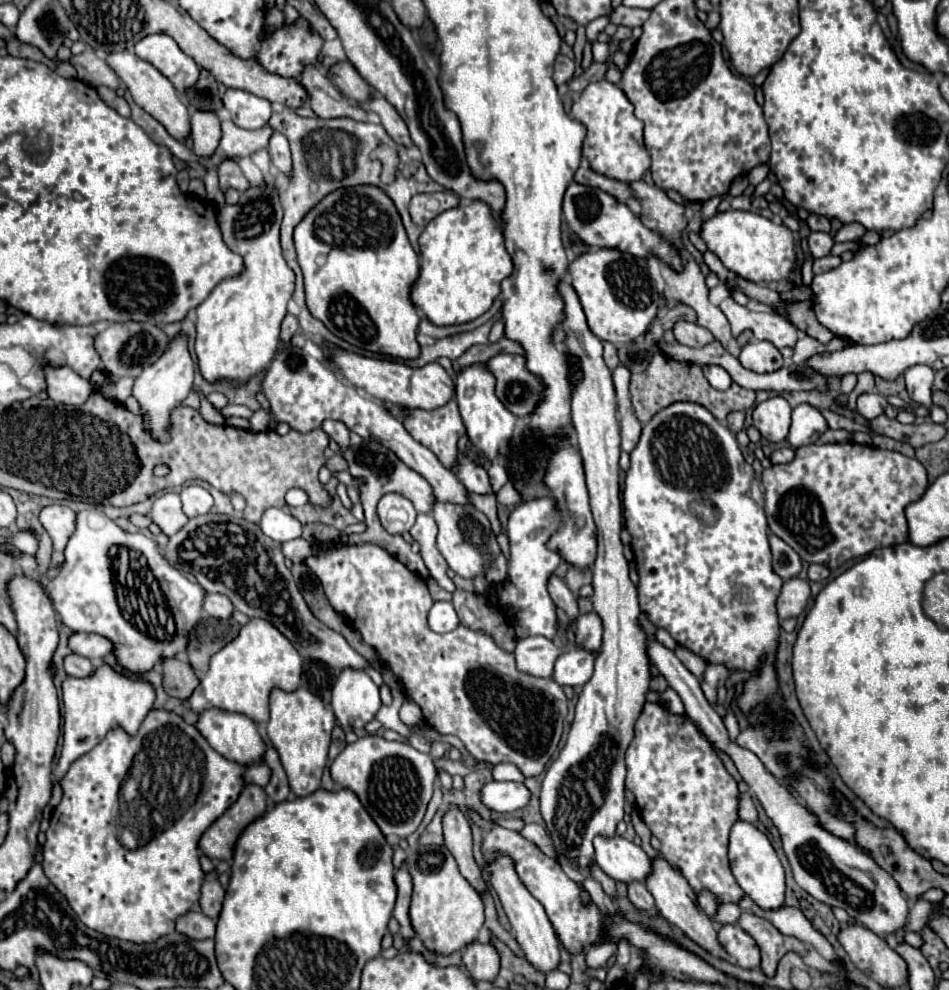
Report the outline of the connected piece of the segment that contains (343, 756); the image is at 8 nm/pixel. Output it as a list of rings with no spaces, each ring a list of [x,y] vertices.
[[[367,735],[349,743],[331,763],[331,779],[353,793],[365,805],[383,835],[407,837],[411,835],[427,809],[433,795],[437,769],[429,755],[413,749],[405,741],[387,741],[379,735]]]

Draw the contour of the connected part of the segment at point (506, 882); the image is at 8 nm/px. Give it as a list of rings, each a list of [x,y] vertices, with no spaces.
[[[497,857],[495,861],[491,863],[485,863],[483,865],[485,871],[489,873],[489,881],[493,885],[493,891],[497,893],[503,909],[505,909],[505,915],[511,923],[511,931],[519,943],[519,947],[523,949],[525,953],[525,959],[535,967],[539,969],[541,973],[551,973],[557,969],[559,961],[561,961],[561,955],[559,955],[559,941],[557,941],[557,935],[551,927],[551,921],[547,919],[547,913],[543,909],[543,905],[525,889],[525,885],[519,881],[517,873],[515,873],[515,867],[513,867],[513,861],[509,857]]]

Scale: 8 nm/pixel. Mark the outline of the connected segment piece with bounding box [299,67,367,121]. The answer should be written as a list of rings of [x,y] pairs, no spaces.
[[[305,67],[299,83],[305,87],[309,95],[309,105],[317,117],[333,119],[333,117],[351,117],[355,121],[367,121],[365,111],[361,105],[347,101],[339,91],[333,87],[329,77],[315,67]]]

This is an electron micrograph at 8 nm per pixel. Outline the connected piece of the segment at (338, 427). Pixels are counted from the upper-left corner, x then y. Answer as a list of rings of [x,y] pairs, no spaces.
[[[329,419],[329,421],[323,421],[321,427],[323,427],[323,431],[325,431],[331,439],[335,439],[335,441],[339,443],[341,449],[347,449],[347,447],[349,447],[349,429],[347,429],[345,425],[341,425],[341,421]]]

